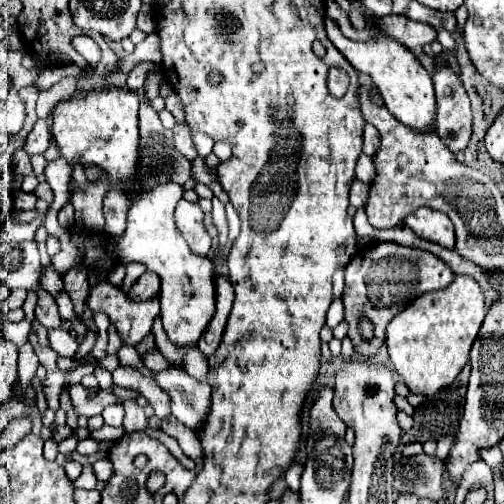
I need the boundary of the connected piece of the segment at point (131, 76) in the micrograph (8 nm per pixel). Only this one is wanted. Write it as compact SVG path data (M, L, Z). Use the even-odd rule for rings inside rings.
M136 65L130 73L128 73L128 79L126 79L126 87L130 89L130 91L138 91L142 85L144 85L144 79L146 79L146 69L148 69L148 65Z

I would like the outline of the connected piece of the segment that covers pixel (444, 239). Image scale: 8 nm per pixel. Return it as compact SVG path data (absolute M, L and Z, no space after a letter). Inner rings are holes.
M418 207L412 215L406 215L402 223L410 227L418 237L438 243L446 249L454 249L454 229L448 229L450 219L442 211L434 211L430 207Z

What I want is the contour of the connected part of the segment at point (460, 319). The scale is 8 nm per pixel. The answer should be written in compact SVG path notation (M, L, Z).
M458 275L444 291L420 295L420 299L414 299L388 323L386 345L390 361L412 393L434 395L456 379L468 363L470 347L480 331L486 311L488 307L480 283L472 277Z

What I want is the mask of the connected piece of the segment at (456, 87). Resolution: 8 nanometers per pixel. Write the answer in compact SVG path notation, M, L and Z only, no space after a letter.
M450 65L436 67L432 73L436 85L436 133L450 151L464 151L472 133L470 99L464 85Z

